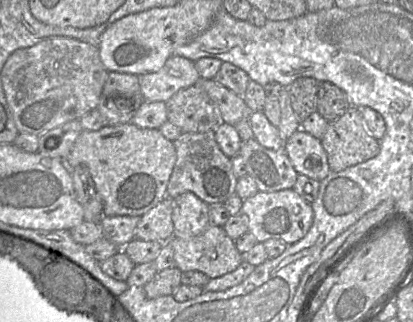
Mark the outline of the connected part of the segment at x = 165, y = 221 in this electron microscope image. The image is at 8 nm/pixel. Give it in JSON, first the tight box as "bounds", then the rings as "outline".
{"bounds":[135,197,175,242],"outline":[[[165,197],[141,216],[135,237],[145,241],[167,242],[175,235],[172,214],[173,199]]]}

